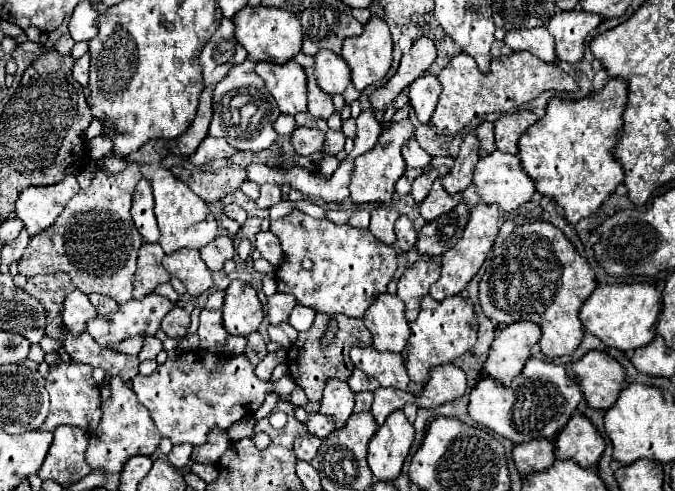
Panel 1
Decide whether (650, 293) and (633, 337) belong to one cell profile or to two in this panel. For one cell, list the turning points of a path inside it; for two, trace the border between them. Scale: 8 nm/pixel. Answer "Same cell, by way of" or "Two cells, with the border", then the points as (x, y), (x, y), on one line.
Same cell, by way of (636, 337)

